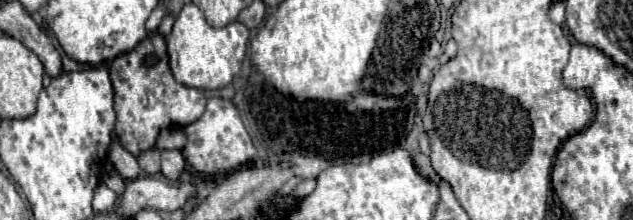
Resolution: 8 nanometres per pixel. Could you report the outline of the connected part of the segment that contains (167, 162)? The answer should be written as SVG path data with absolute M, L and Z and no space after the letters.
M162 151L162 175L166 179L178 181L184 167L186 167L186 161L180 151Z

